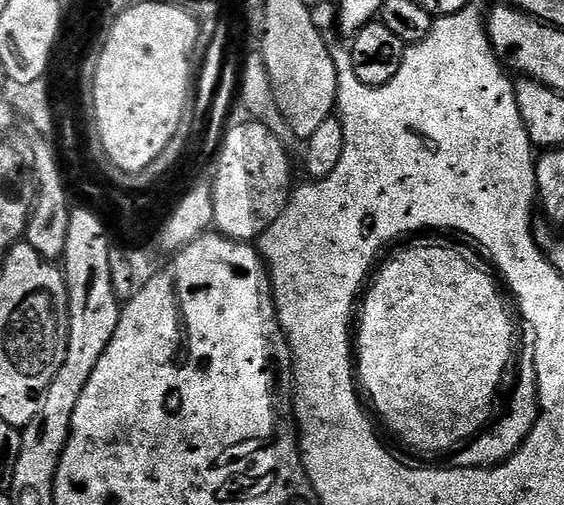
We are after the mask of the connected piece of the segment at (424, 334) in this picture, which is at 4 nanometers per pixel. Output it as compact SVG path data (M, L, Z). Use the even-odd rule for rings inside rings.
M420 244L417 248L408 248L405 252L398 253L393 260L386 261L384 269L378 272L375 273L376 281L374 276L371 283L367 285L362 296L362 303L358 308L358 327L364 332L372 332L370 346L366 348L366 354L364 354L364 368L358 373L359 383L363 391L370 394L374 410L384 412L384 416L391 421L392 427L398 428L402 436L406 436L412 444L424 449L442 449L472 432L473 428L484 420L493 389L496 389L505 360L508 360L509 344L512 344L512 328L508 328L508 316L504 316L504 308L500 308L500 304L505 299L501 285L499 283L496 285L492 281L491 271L483 272L474 261L467 260L458 249L443 248L440 244Z

